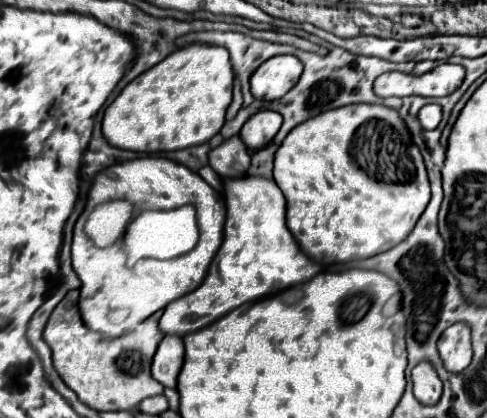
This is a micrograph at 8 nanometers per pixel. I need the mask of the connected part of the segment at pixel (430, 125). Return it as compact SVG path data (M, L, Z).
M434 104L424 106L420 110L420 114L418 114L418 120L420 120L420 124L422 124L424 130L434 130L440 124L440 120L442 120L440 106L434 106Z

